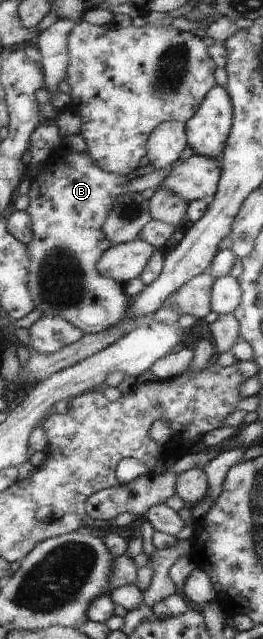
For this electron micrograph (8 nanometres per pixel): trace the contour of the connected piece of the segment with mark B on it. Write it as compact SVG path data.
M64 143L62 148L55 149L50 157L43 163L41 172L37 174L30 185L30 203L27 207L28 213L32 216L32 227L34 229L35 240L28 244L30 249L29 253L31 256L31 266L30 266L30 289L34 295L34 301L37 305L36 309L41 310L42 316L62 316L66 318L70 323L73 323L76 327L79 327L86 334L98 334L102 331L107 331L110 327L113 327L116 323L119 323L127 315L127 311L131 309L132 299L128 296L124 284L111 277L105 277L105 275L99 273L98 265L101 261L101 257L113 247L113 243L107 239L105 231L103 231L103 225L105 221L109 219L109 213L115 205L115 201L119 197L123 197L125 193L133 193L131 188L127 186L128 182L131 181L131 177L125 177L125 175L119 175L117 173L109 173L105 169L101 169L99 165L95 165L95 161L91 159L91 155L87 151L81 153L76 152L73 149L67 147Z

